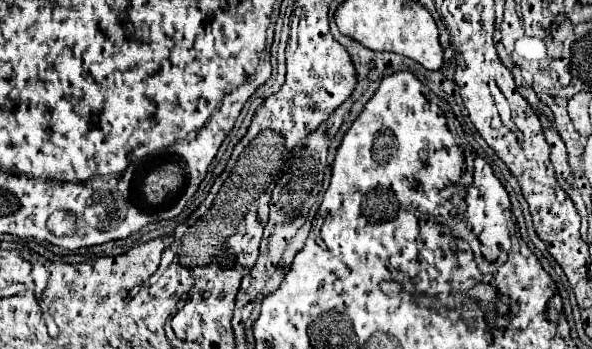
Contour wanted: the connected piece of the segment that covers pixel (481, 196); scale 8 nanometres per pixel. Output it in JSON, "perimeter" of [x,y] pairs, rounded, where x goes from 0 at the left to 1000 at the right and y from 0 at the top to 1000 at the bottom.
{"perimeter":[[[802,444],[799,524],[791,536],[789,559],[782,573],[789,582],[789,599],[782,610],[782,633],[785,645],[809,679],[813,691],[813,719],[826,748],[840,748],[846,719],[860,719],[863,713],[863,685],[860,650],[856,650],[856,616],[863,610],[863,579],[860,559],[850,530],[843,524],[843,513],[833,501],[833,484],[826,479],[826,467],[816,453]]]}

